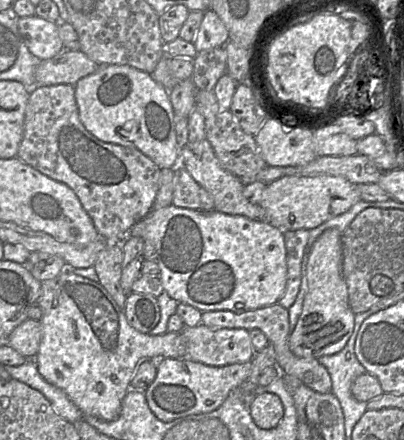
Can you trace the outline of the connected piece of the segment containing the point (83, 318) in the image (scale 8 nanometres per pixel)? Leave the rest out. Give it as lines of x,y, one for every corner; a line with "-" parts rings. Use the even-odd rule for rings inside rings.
72,270
41,282
37,304
42,310
40,347
34,358
41,376
63,390
86,415
115,420
130,390
138,365
145,359
183,358
181,332
141,333
127,321
124,310
99,283

